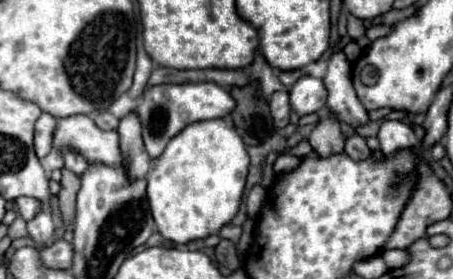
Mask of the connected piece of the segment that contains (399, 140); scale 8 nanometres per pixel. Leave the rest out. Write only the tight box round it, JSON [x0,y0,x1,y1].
[378,121,418,155]

